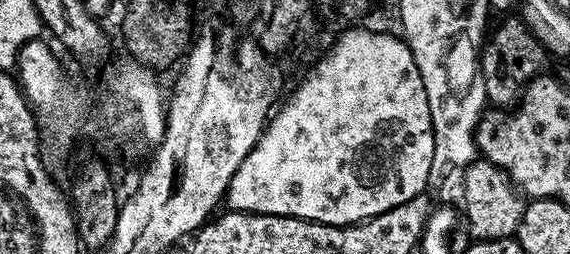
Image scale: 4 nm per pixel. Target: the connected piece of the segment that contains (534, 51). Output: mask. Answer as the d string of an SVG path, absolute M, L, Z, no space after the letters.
M506 17L498 28L489 32L488 38L483 42L480 52L480 66L482 80L486 90L487 100L495 108L510 109L519 102L523 91L533 81L543 74L542 67L548 60L548 52L534 33L526 26L521 18Z

